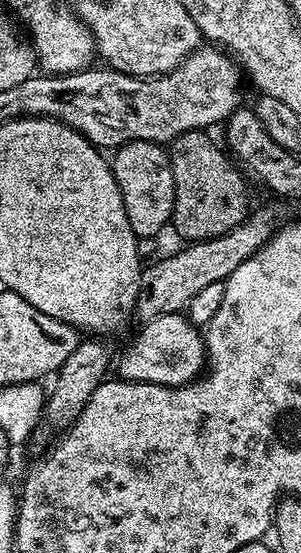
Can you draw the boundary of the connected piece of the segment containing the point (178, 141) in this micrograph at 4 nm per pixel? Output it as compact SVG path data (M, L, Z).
M204 131L182 133L170 144L170 160L176 186L170 227L184 241L203 241L224 235L250 214L248 199L244 196L245 176L241 168L229 158L225 148L221 144L220 148L218 144L212 143L208 135L211 134Z

